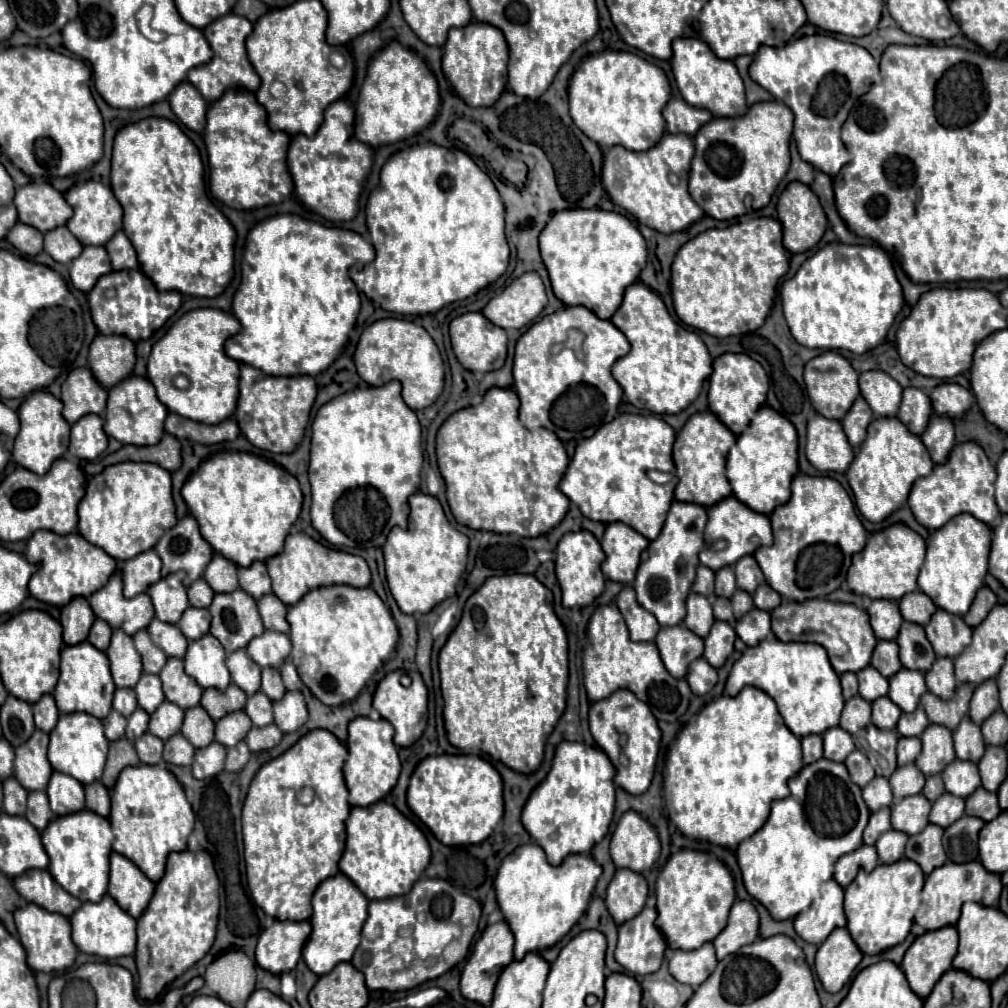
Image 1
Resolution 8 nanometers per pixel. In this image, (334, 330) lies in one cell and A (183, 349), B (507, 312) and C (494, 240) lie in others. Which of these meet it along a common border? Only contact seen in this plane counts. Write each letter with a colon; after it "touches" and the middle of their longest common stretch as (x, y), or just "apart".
A: touches (231, 336)
B: apart
C: touches (362, 265)

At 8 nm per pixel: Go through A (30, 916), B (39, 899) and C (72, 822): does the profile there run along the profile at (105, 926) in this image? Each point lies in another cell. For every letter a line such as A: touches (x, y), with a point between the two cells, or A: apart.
A: touches (71, 935)
B: touches (76, 909)
C: touches (94, 901)

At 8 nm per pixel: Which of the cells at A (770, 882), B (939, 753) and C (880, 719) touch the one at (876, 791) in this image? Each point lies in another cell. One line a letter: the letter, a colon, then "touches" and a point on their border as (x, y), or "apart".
A: touches (864, 801)
B: apart
C: apart

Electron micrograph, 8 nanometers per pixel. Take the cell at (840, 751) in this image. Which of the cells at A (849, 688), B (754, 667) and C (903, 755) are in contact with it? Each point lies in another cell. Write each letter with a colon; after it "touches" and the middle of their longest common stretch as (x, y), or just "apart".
A: apart
B: touches (829, 728)
C: apart

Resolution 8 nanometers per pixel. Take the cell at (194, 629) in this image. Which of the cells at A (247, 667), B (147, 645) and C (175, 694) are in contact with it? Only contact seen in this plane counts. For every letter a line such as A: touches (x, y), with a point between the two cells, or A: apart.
A: apart
B: apart
C: apart

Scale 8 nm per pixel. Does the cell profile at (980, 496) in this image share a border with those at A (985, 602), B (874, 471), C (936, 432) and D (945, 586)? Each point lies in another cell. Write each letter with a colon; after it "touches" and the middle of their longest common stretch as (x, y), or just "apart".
A: apart
B: touches (916, 480)
C: touches (946, 457)
D: touches (959, 514)

